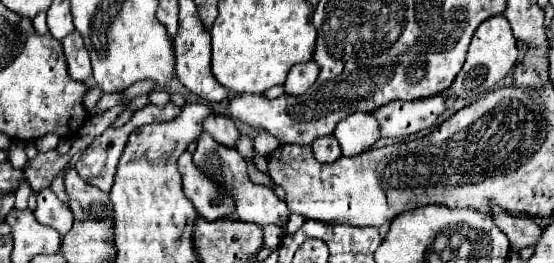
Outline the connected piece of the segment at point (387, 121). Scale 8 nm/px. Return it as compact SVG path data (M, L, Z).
M433 95L409 103L387 103L375 111L375 117L381 123L383 137L407 137L433 127L443 111L445 99L441 95Z

